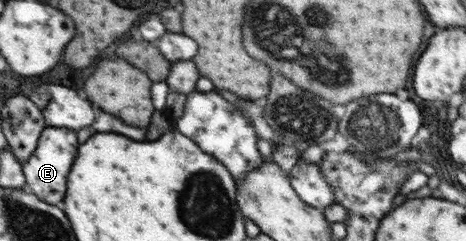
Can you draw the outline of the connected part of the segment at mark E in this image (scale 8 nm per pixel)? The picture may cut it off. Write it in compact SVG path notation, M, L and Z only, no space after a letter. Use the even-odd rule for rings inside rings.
M47 127L40 137L40 145L36 153L30 157L28 163L23 164L23 170L27 177L25 190L34 195L40 195L40 199L46 203L60 203L66 197L66 185L68 185L68 175L72 169L72 163L78 155L78 133L70 129L60 129L60 127Z

